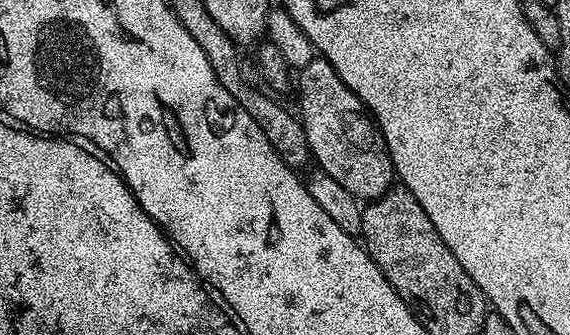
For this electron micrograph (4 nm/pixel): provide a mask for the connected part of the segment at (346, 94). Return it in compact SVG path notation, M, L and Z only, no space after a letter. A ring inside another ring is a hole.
M317 55L298 71L298 93L299 89L298 116L310 143L312 161L320 164L317 165L319 172L342 183L342 187L346 187L346 191L361 203L377 201L387 189L393 188L392 156L380 128L358 95L342 83L338 71L334 71L324 57Z

